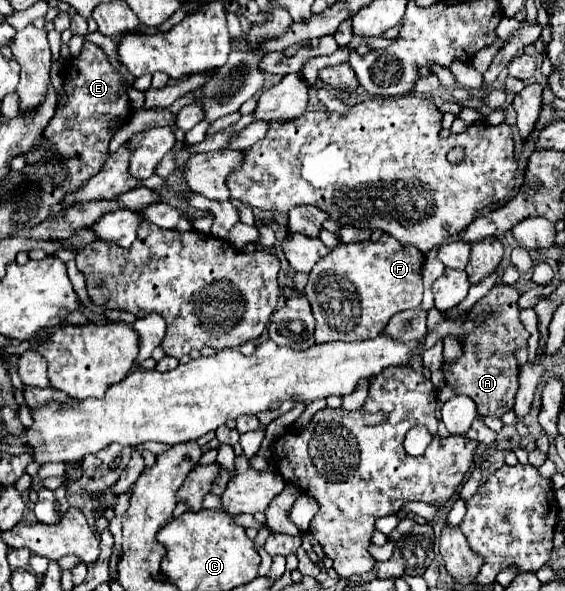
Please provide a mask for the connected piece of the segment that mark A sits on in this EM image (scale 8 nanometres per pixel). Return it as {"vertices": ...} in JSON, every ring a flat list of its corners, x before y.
{"vertices":[[494,284,490,292,480,298,474,308,470,310,470,316,486,314,486,320,474,330,464,336,462,344,462,356,452,362,452,366,444,366,444,376,448,386,456,394,466,394,476,402,480,416,496,416,500,418,508,410,514,408,514,396,518,392,518,376,520,376,520,364,516,360,516,350,528,346,528,330,522,326,518,318,518,290,508,284]]}

